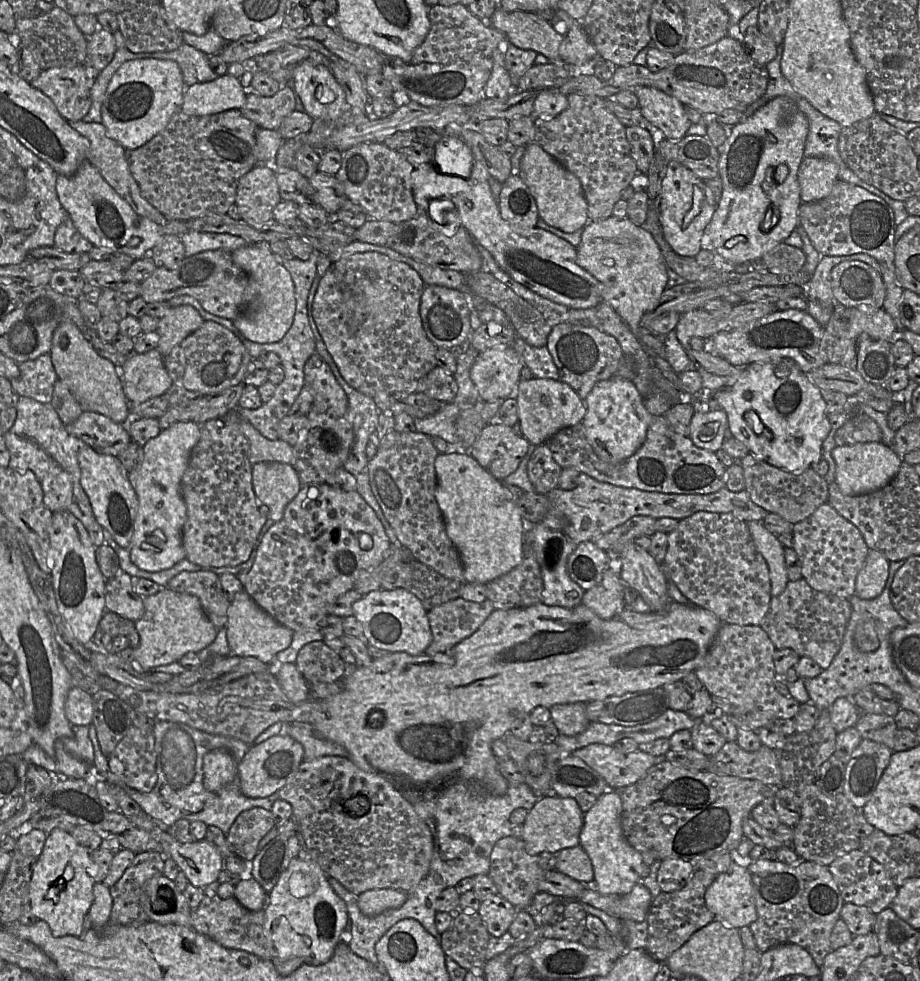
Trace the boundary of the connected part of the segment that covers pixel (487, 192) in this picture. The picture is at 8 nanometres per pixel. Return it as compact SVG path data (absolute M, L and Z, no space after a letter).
M449 124L443 130L435 131L424 144L430 151L431 162L414 168L411 174L418 213L426 213L435 227L446 235L454 234L459 226L463 226L492 255L504 272L540 296L573 309L597 306L602 301L600 285L576 263L576 247L538 227L524 229L505 221L492 196L489 174L481 162L473 157L468 178L446 175L437 170L433 164L433 144L436 145L444 136L458 136L461 130L462 126Z

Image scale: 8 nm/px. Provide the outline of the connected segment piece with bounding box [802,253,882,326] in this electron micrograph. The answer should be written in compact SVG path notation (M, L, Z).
M857 253L847 256L823 256L817 265L810 281L802 286L804 298L807 301L807 312L822 326L826 326L834 307L836 299L831 289L832 269L845 261L861 261L872 267L882 278L882 270L878 261L872 256L864 253Z

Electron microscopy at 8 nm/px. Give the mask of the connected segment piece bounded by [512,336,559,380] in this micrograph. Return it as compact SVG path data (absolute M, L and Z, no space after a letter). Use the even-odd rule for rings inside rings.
M517 336L512 348L522 357L525 366L532 371L535 378L559 380L558 369L546 346L531 346Z

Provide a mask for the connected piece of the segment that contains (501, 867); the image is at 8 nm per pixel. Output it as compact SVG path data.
M505 836L499 839L490 855L488 875L498 889L498 895L510 902L517 910L525 910L539 892L538 883L544 874L539 865L539 855L530 855L522 839Z

